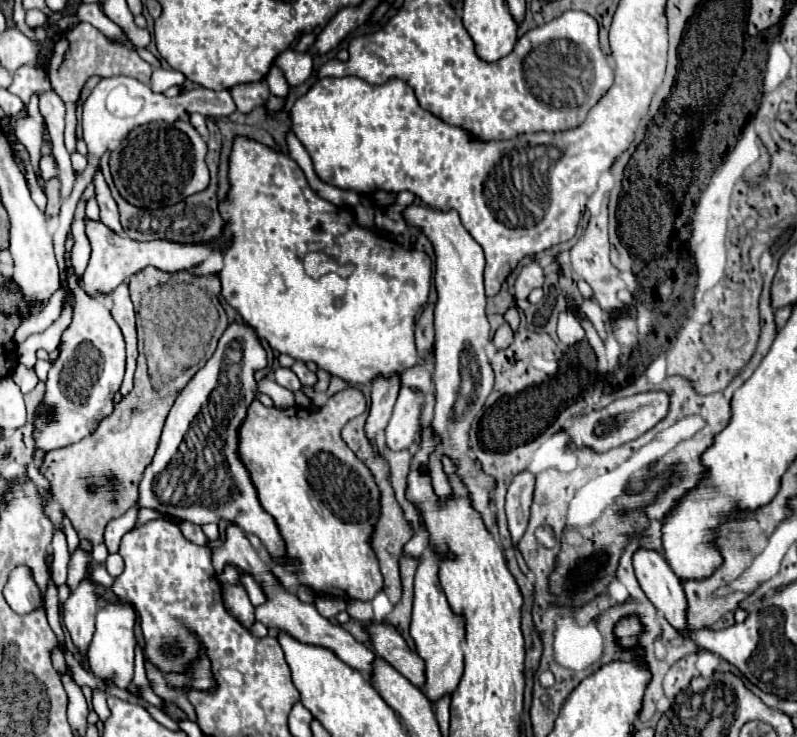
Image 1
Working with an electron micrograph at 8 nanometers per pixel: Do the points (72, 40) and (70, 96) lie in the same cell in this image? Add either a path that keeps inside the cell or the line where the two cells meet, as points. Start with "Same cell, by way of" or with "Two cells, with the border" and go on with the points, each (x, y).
Same cell, by way of (72, 68)

